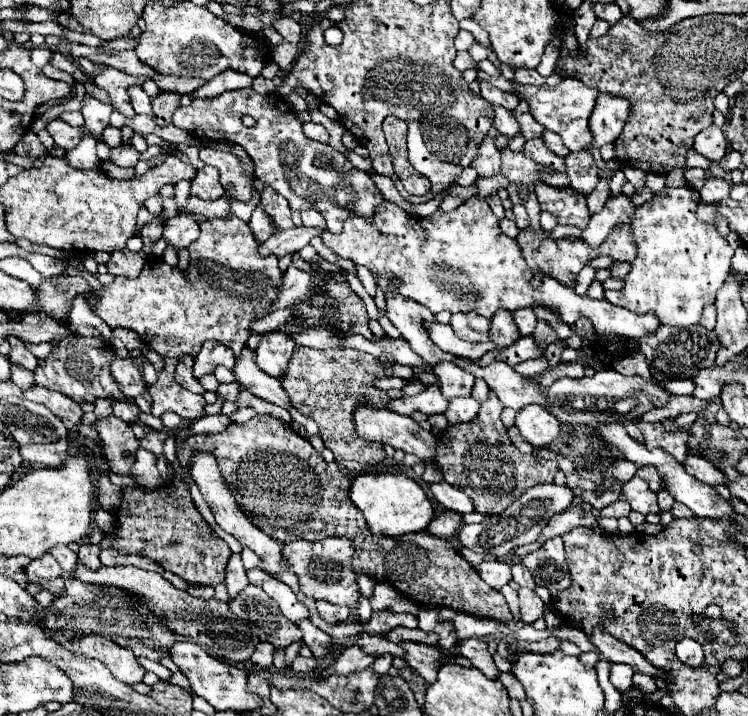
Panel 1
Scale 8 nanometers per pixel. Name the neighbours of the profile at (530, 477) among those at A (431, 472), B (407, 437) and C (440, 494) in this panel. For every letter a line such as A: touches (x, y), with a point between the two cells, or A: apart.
A: touches (439, 469)
B: touches (435, 449)
C: touches (463, 493)

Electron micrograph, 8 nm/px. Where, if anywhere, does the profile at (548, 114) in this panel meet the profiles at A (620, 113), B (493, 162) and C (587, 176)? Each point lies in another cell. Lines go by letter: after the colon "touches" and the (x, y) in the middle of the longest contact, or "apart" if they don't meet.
A: touches (589, 120)
B: apart
C: touches (579, 149)

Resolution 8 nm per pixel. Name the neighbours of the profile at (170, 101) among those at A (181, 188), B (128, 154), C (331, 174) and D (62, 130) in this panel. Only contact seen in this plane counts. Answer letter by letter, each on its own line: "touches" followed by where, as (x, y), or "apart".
A: apart
B: apart
C: touches (172, 114)
D: apart

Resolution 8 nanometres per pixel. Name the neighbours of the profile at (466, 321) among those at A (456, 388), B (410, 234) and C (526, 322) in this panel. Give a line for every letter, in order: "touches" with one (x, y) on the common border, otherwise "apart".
A: apart
B: touches (473, 311)
C: apart

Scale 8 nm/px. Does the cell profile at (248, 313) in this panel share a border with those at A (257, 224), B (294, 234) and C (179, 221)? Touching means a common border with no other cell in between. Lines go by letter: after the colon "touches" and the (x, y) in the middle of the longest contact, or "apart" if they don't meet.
A: touches (252, 233)
B: touches (266, 255)
C: touches (197, 236)

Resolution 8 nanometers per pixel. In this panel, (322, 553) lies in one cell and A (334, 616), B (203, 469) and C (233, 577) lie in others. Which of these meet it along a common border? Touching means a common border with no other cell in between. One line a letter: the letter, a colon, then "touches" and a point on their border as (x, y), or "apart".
A: touches (335, 603)
B: touches (282, 553)
C: apart

